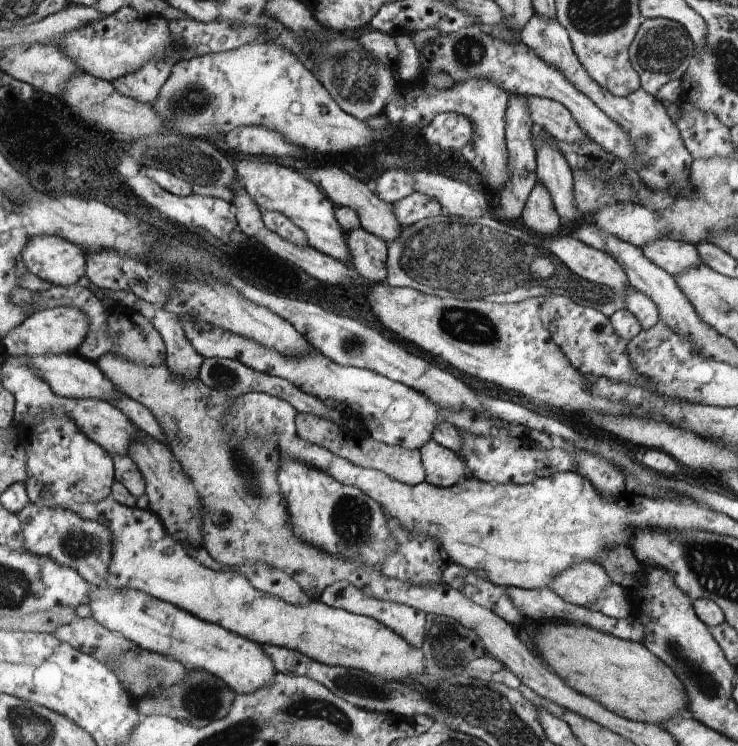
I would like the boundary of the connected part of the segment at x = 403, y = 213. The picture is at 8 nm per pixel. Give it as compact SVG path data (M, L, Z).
M416 191L398 201L396 205L392 203L392 210L402 227L418 220L442 215L443 208L437 200Z

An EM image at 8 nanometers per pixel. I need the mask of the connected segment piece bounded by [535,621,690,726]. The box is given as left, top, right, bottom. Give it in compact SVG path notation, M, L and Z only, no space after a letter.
M546 621L541 626L541 631L536 635L535 647L537 655L548 665L552 672L558 672L564 684L575 688L576 692L584 693L584 696L596 696L598 704L608 704L607 709L612 712L620 712L620 716L628 717L634 721L646 722L662 726L666 720L671 720L688 712L688 694L680 677L672 672L672 669L660 660L659 656L647 646L636 641L610 636L602 630L590 628L590 626L572 626L573 623L561 621Z

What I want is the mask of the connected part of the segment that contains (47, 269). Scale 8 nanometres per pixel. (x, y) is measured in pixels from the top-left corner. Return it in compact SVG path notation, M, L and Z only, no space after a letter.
M33 236L22 254L28 271L54 287L73 287L87 274L83 248L57 236Z

